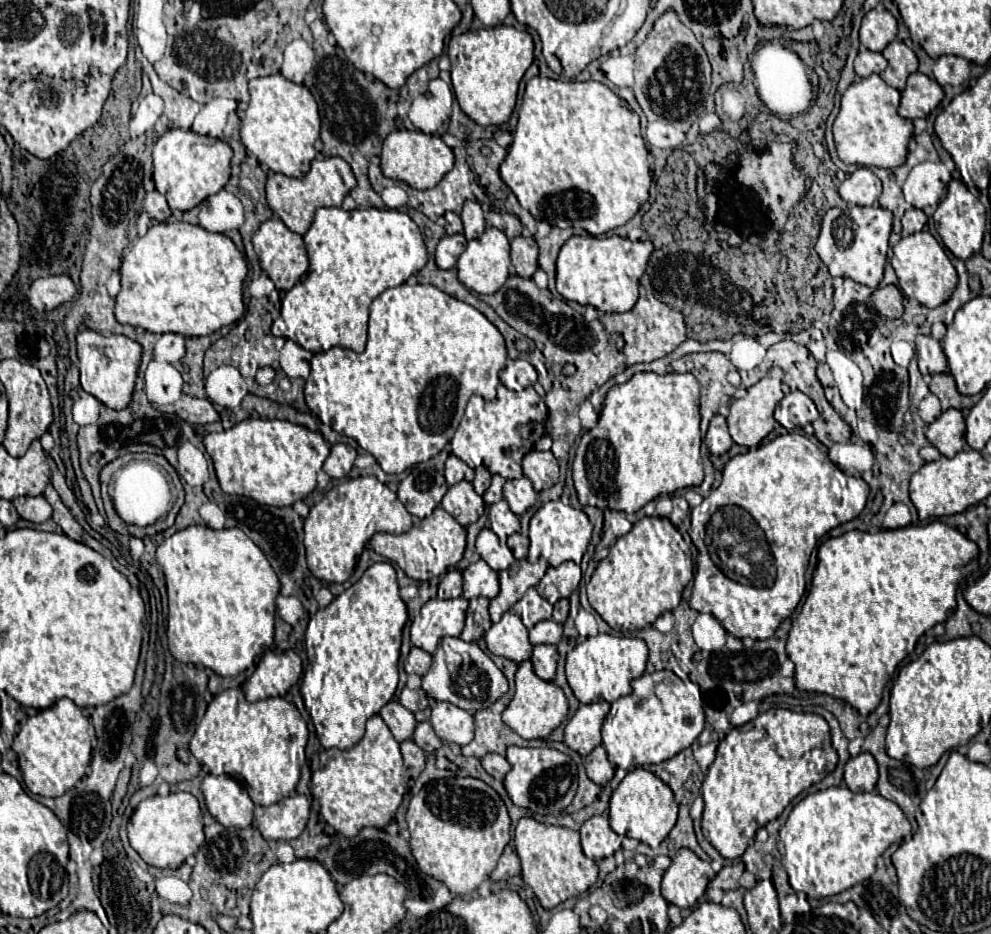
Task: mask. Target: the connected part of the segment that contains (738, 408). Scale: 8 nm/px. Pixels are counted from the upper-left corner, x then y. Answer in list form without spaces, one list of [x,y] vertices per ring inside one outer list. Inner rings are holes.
[[[771,368],[755,386],[751,386],[747,390],[747,394],[743,398],[733,400],[731,412],[727,416],[727,424],[729,424],[729,434],[731,434],[735,444],[749,446],[749,448],[757,446],[773,430],[773,426],[775,426],[773,410],[779,404],[779,400],[783,398],[781,380],[783,380],[783,370],[781,368]]]

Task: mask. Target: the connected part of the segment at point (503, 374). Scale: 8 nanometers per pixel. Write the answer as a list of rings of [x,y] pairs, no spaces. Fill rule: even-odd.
[[[509,360],[507,366],[499,372],[499,380],[509,390],[523,390],[535,384],[537,370],[527,360]]]

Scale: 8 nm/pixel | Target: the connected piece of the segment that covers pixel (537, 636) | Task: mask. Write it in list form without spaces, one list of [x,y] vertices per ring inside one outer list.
[[[543,620],[529,630],[529,642],[535,644],[559,644],[563,638],[563,626],[553,620]]]

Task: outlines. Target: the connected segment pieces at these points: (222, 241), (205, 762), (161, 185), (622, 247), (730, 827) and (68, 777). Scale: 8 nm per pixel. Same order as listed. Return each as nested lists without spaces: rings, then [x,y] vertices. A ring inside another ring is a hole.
[[[159,222],[149,232],[125,248],[119,266],[121,290],[115,298],[115,318],[121,324],[139,326],[153,334],[183,334],[185,338],[209,336],[223,326],[237,322],[243,312],[243,280],[247,276],[247,262],[231,238],[213,234],[201,226],[187,222]]]
[[[229,688],[213,698],[207,706],[203,720],[199,722],[191,740],[191,754],[205,769],[215,776],[227,774],[231,778],[243,778],[251,800],[257,806],[269,806],[295,792],[301,767],[306,762],[305,748],[308,741],[307,724],[299,710],[283,698],[267,698],[259,702],[247,702],[241,688]]]
[[[167,130],[153,146],[153,182],[157,192],[161,192],[171,210],[191,210],[199,206],[203,200],[207,200],[211,194],[219,192],[227,182],[229,182],[229,172],[231,172],[231,156],[233,150],[219,138],[209,138],[195,134],[191,130]]]
[[[573,235],[557,256],[557,292],[581,306],[593,306],[601,312],[629,312],[639,298],[639,278],[643,276],[649,256],[653,252],[651,242],[631,242],[629,238],[591,235]]]
[[[767,710],[747,722],[741,728],[731,728],[723,742],[717,746],[717,758],[707,770],[707,778],[703,780],[703,836],[711,842],[711,846],[723,858],[739,858],[743,856],[749,842],[755,838],[755,832],[763,828],[767,822],[775,820],[789,802],[807,790],[811,784],[821,782],[827,774],[831,774],[837,766],[837,752],[831,746],[829,726],[817,714],[799,714],[791,710]]]
[[[61,698],[51,708],[29,716],[13,742],[25,786],[39,796],[63,796],[85,776],[91,760],[93,736],[93,726],[69,698]]]

